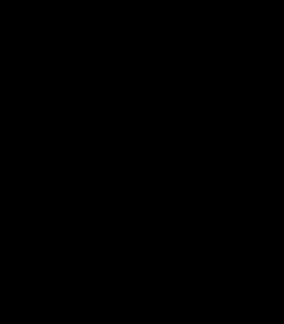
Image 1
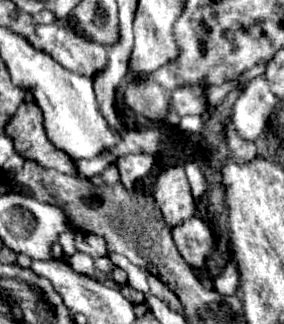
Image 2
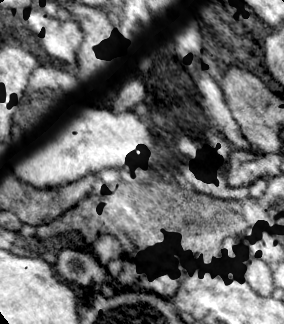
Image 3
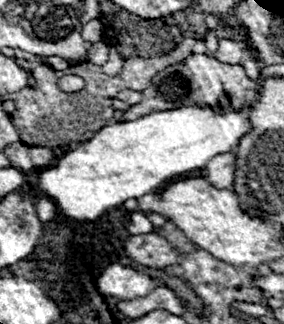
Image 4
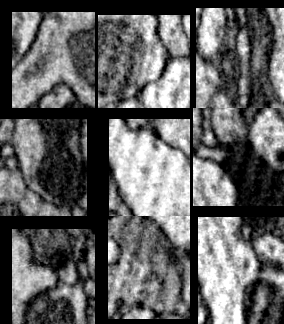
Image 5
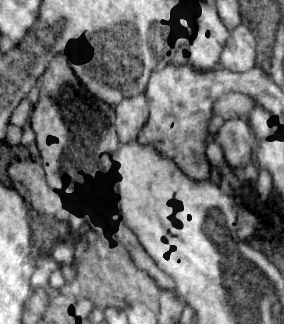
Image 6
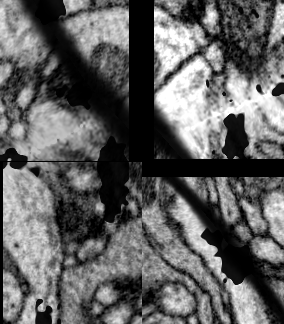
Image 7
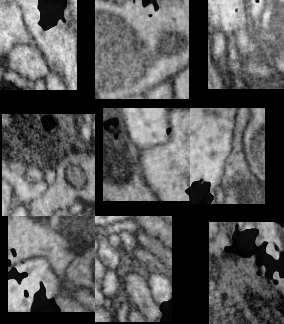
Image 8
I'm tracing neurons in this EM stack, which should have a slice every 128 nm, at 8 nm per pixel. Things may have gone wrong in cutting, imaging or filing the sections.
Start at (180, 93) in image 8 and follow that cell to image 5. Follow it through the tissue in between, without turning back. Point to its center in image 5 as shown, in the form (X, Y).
(210, 35)

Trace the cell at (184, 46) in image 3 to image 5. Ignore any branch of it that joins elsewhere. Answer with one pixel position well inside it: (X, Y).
(271, 138)

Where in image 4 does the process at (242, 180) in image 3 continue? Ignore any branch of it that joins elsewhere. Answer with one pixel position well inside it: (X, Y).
(13, 230)

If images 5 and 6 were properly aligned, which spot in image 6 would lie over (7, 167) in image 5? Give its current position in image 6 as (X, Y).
(23, 155)

